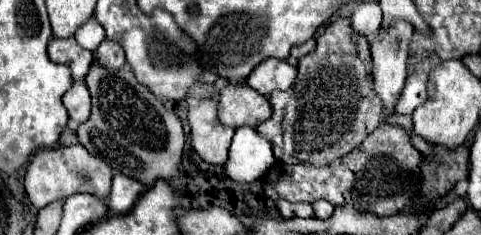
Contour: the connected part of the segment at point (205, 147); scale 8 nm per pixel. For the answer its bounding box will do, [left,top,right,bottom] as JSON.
[188,100,234,164]

